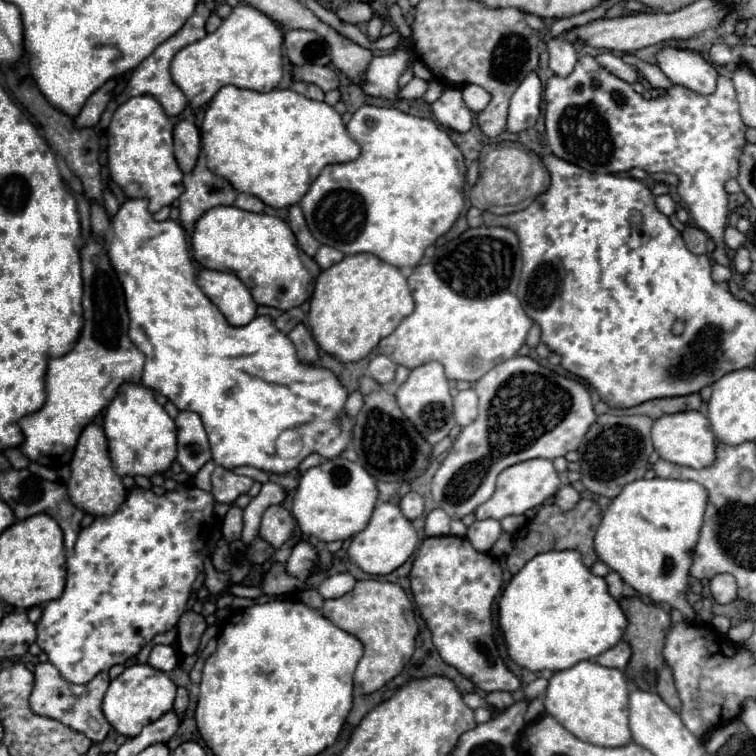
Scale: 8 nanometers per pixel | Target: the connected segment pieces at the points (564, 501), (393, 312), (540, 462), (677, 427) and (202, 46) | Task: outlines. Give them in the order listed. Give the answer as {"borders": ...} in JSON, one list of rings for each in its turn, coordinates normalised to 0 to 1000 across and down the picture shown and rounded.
{"borders":[[[[757,642],[743,644],[743,647],[735,652],[735,657],[733,657],[733,665],[735,665],[743,676],[754,676],[765,663],[767,663],[767,652],[765,652]]],[[[489,335],[458,337],[450,348],[429,356],[410,393],[407,430],[426,464],[463,480],[481,475],[503,448],[513,446],[534,419],[545,414],[548,396],[537,366],[526,353]]],[[[701,607],[701,610],[693,610],[693,612],[683,612],[672,620],[667,620],[661,628],[659,628],[659,636],[656,636],[656,649],[653,655],[630,673],[630,687],[667,687],[672,681],[690,681],[696,679],[698,673],[706,673],[712,668],[717,668],[725,657],[730,657],[741,644],[741,634],[738,634],[738,626],[730,615],[730,610],[725,607]]],[[[902,544],[894,549],[878,549],[865,557],[862,583],[868,599],[894,615],[907,615],[915,620],[939,618],[947,610],[947,581],[939,567],[939,557],[926,544]]],[[[312,7],[283,44],[238,65],[228,78],[225,94],[257,144],[272,139],[296,112],[360,120],[373,104],[373,44],[347,15],[333,7]]]]}

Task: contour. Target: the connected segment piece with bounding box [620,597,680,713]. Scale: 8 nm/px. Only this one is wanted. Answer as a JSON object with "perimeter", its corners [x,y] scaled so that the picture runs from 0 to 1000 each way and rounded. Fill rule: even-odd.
{"perimeter":[[[825,790],[820,795],[820,800],[825,806],[825,813],[831,816],[825,848],[831,848],[831,853],[836,856],[836,872],[831,877],[831,885],[833,885],[833,890],[839,890],[839,903],[847,911],[870,917],[878,925],[878,930],[884,930],[897,943],[899,940],[899,922],[894,919],[889,888],[884,880],[878,882],[878,872],[876,872],[876,848],[878,848],[881,835],[886,835],[886,829],[889,829],[884,808],[873,800],[852,798],[847,790]]]}

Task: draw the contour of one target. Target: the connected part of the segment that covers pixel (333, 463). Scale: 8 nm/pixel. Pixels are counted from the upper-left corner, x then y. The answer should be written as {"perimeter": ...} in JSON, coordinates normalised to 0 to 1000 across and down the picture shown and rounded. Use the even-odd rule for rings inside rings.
{"perimeter":[[[444,604],[437,610],[423,612],[421,618],[407,620],[389,652],[389,668],[386,679],[392,684],[392,692],[397,702],[410,710],[421,710],[423,716],[458,716],[476,705],[495,676],[500,660],[497,636],[487,628],[476,612],[466,612],[455,604]]]}

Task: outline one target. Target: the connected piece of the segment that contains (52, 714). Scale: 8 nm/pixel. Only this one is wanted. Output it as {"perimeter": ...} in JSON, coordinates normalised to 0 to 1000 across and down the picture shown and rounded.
{"perimeter":[[[48,877],[45,914],[40,917],[40,938],[48,946],[74,951],[74,954],[85,956],[87,962],[95,962],[98,967],[116,972],[116,978],[122,978],[124,983],[132,983],[140,978],[140,972],[146,967],[146,956],[140,954],[140,948],[135,943],[135,925],[138,925],[143,906],[146,906],[146,898],[143,898],[143,890],[138,890],[138,888],[114,906],[98,906],[98,903],[90,903],[87,898],[82,898],[82,893],[74,888],[74,882],[69,877]]]}

